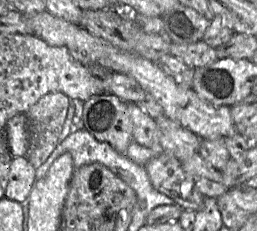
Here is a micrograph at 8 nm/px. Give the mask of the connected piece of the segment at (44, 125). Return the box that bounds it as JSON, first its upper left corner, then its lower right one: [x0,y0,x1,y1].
[25,92,70,169]

